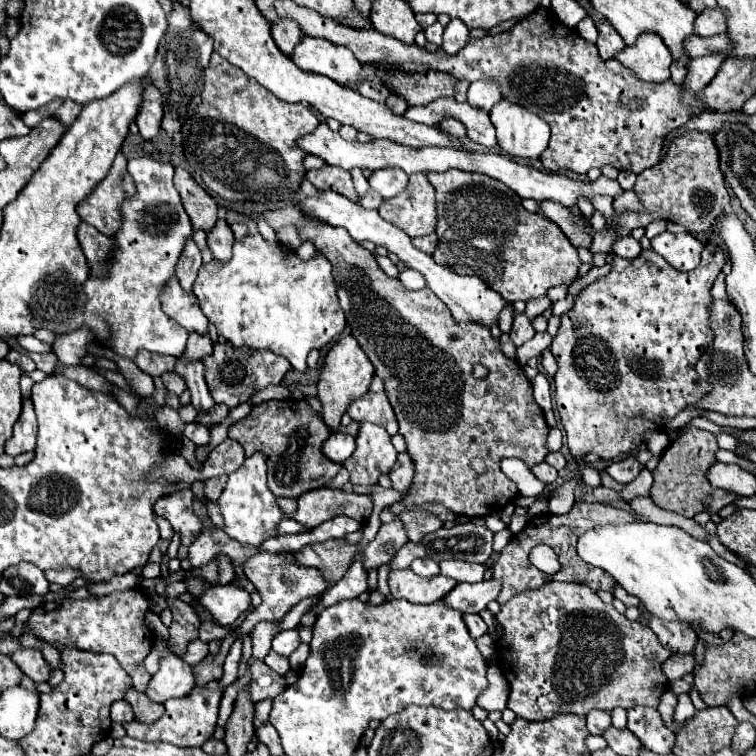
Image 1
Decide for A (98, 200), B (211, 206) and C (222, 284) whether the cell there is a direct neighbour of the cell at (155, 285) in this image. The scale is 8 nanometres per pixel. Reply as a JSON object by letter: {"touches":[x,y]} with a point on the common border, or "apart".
{"A":{"touches":[126,198]},"B":{"touches":[181,199]},"C":"apart"}

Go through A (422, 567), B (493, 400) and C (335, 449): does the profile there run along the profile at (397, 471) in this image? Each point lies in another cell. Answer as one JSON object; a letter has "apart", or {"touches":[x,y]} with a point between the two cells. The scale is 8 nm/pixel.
{"A":"apart","B":{"touches":[414,471]},"C":"apart"}

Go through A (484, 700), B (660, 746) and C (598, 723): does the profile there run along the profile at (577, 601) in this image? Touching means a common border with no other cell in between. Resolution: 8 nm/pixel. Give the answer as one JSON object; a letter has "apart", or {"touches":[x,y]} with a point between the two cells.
{"A":{"touches":[507,682]},"B":{"touches":[642,705]},"C":{"touches":[598,708]}}

